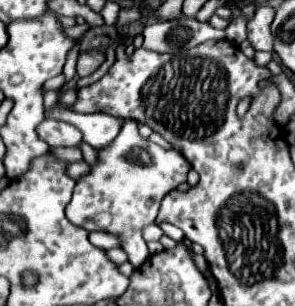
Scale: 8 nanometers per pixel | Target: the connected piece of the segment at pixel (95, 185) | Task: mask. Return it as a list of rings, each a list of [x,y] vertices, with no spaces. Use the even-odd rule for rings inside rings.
[[[127,121],[121,133],[105,149],[97,151],[97,161],[89,173],[77,179],[73,199],[67,205],[67,219],[87,231],[117,235],[129,263],[137,269],[149,257],[147,243],[141,235],[143,227],[155,221],[161,199],[187,181],[189,169],[191,165],[181,153],[153,145],[139,135],[135,121]]]

